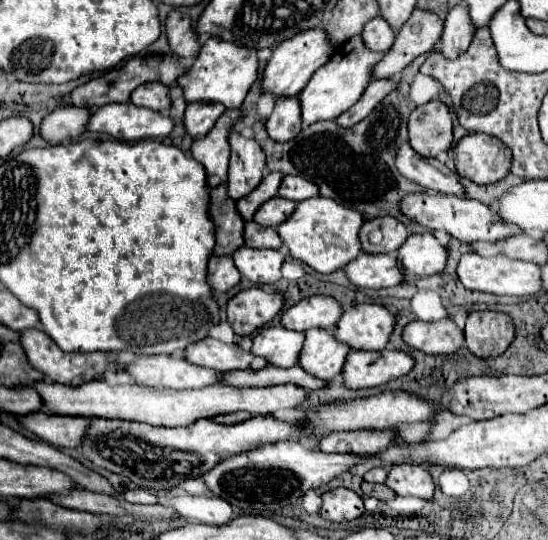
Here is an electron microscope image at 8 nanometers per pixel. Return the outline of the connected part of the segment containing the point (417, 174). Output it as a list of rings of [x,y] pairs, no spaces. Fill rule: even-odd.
[[[410,143],[400,145],[400,151],[396,155],[396,169],[400,171],[400,175],[422,185],[424,189],[444,195],[462,195],[462,185],[458,183],[456,173],[436,159],[426,159],[418,155],[410,147]]]

